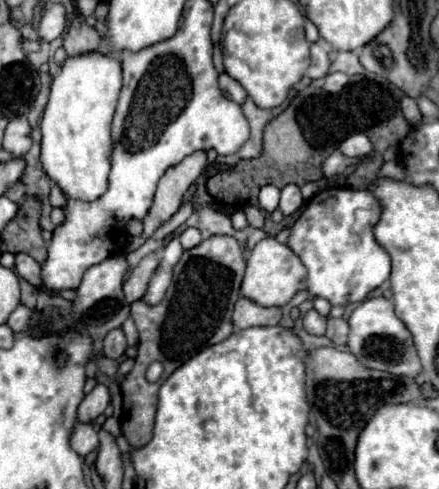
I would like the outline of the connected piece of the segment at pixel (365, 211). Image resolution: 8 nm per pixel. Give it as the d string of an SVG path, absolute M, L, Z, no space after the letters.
M331 186L317 192L297 222L291 226L291 234L287 246L301 258L307 268L305 286L313 296L325 298L331 306L347 306L351 302L363 302L371 290L381 286L389 278L391 260L387 252L373 238L373 226L377 224L381 214L381 206L369 190L353 190L349 186Z

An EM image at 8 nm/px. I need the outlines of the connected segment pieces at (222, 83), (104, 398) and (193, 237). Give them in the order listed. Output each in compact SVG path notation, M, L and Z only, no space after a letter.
M225 72L219 74L219 88L221 88L221 92L223 92L229 100L235 100L237 104L243 104L243 100L247 98L243 86L241 86L235 78L231 78L229 74L225 74Z
M97 384L79 404L77 408L77 420L79 422L93 422L99 414L105 412L109 404L109 390L103 384Z
M187 228L187 230L179 236L179 240L181 240L181 246L183 246L185 250L189 250L189 248L197 246L203 238L201 238L201 232L199 232L197 228Z

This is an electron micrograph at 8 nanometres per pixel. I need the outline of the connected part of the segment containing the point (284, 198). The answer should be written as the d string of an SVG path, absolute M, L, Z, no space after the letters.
M289 184L281 190L281 202L279 202L279 210L283 212L283 216L293 214L295 210L299 210L303 206L303 198L299 192L299 186Z

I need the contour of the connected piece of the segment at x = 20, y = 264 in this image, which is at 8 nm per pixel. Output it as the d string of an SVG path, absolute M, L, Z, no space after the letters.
M15 254L15 270L21 278L25 278L31 286L41 288L39 284L39 268L41 264L35 262L29 254Z

